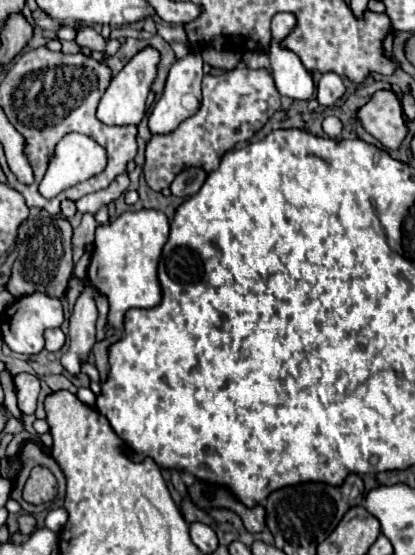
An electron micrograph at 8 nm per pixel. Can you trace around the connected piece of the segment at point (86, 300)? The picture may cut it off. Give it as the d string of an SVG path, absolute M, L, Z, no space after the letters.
M88 278L82 280L82 292L72 308L70 320L68 320L68 338L70 338L70 350L62 356L62 366L70 374L80 372L80 362L86 360L88 352L92 350L96 342L96 294L98 290L92 286Z

